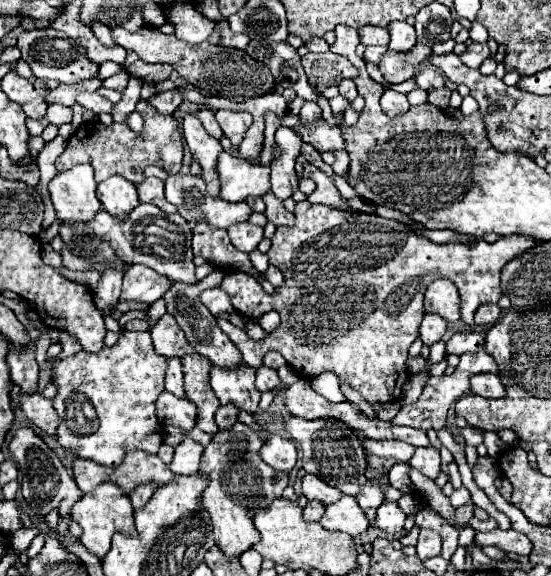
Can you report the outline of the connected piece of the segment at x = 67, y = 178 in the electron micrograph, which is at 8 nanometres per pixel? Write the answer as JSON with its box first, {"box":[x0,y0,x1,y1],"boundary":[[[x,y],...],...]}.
{"box":[50,164,100,220],"boundary":[[[80,164],[56,174],[50,182],[50,198],[60,220],[92,220],[100,210],[92,166]]]}

